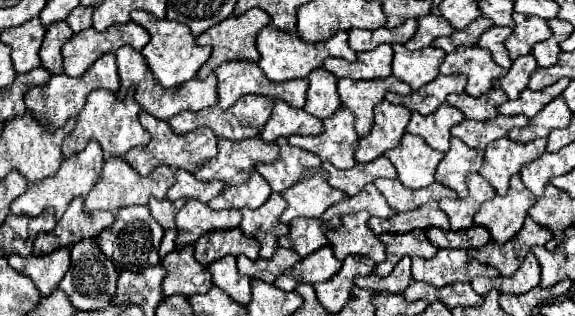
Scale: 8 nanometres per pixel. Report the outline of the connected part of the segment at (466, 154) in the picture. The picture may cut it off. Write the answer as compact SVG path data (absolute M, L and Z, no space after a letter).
M452 138L450 150L444 154L442 162L438 164L436 182L452 188L454 192L458 192L460 198L464 198L468 194L466 176L480 170L482 158L484 152L480 152L478 148L468 148L462 140Z

